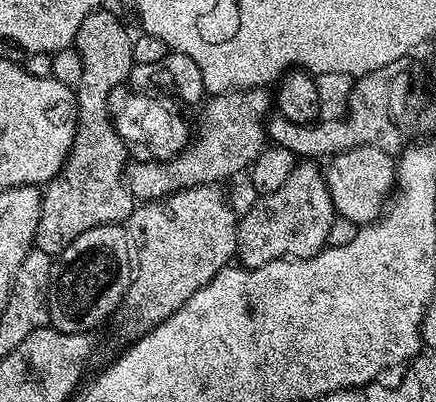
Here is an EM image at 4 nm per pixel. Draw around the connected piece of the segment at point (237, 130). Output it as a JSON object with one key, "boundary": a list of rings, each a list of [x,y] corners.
{"boundary":[[[242,88],[236,92],[210,95],[200,109],[202,112],[197,120],[197,128],[195,124],[195,135],[177,156],[163,161],[145,158],[142,164],[130,163],[126,167],[124,178],[129,185],[129,193],[141,202],[163,200],[175,192],[182,192],[184,188],[198,188],[204,184],[217,186],[222,183],[220,180],[229,180],[241,171],[242,175],[267,144],[267,117],[271,112],[271,96],[267,93],[265,88]]]}

